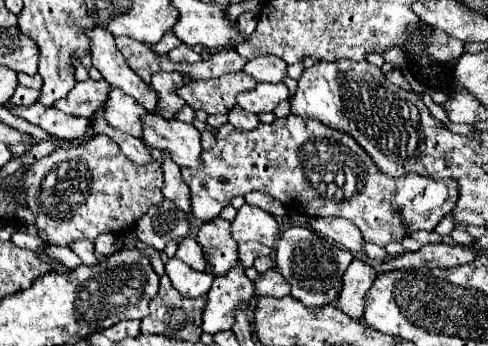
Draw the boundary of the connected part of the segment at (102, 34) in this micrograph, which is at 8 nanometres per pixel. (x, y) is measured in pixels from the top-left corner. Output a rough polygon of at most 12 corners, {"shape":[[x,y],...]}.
{"shape":[[108,29],[90,31],[94,67],[150,113],[158,93],[128,67]]}

